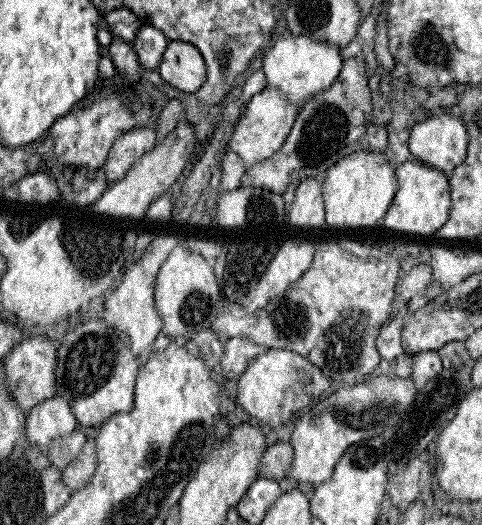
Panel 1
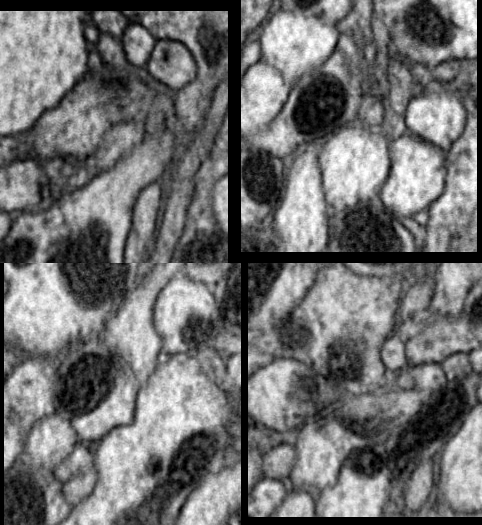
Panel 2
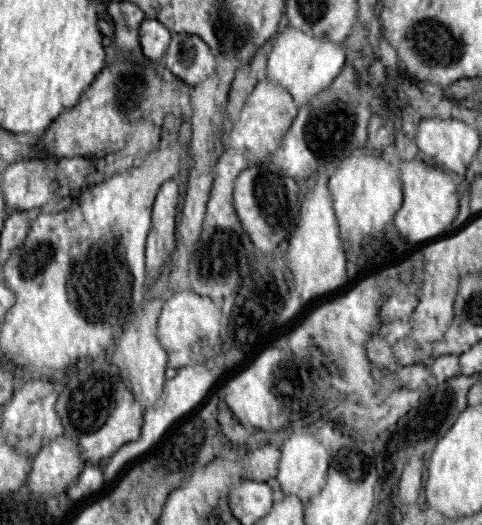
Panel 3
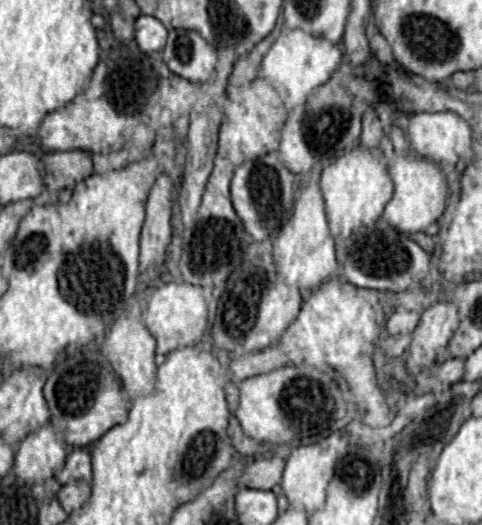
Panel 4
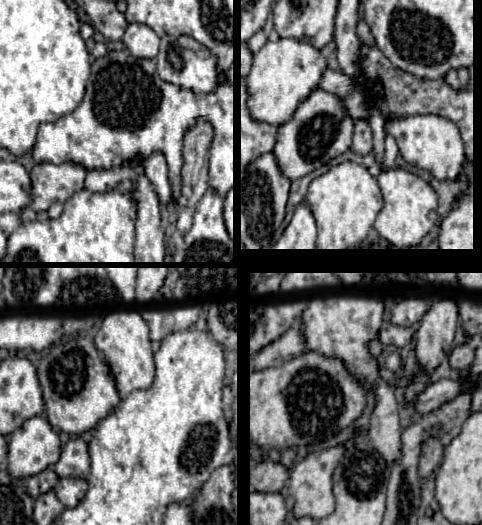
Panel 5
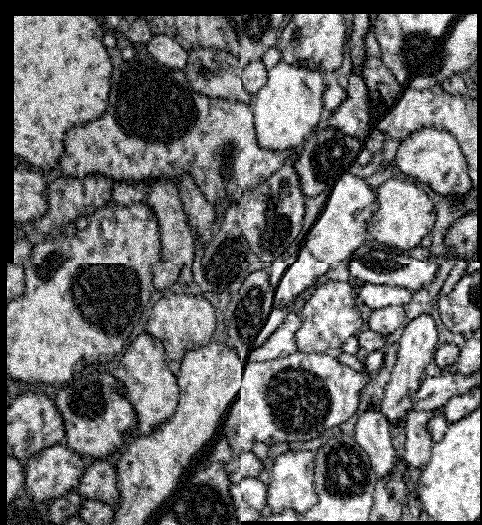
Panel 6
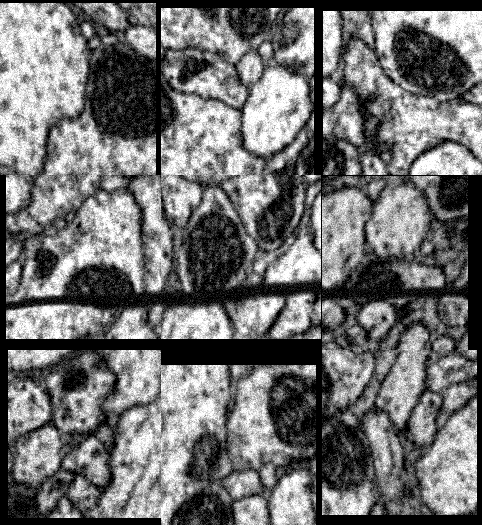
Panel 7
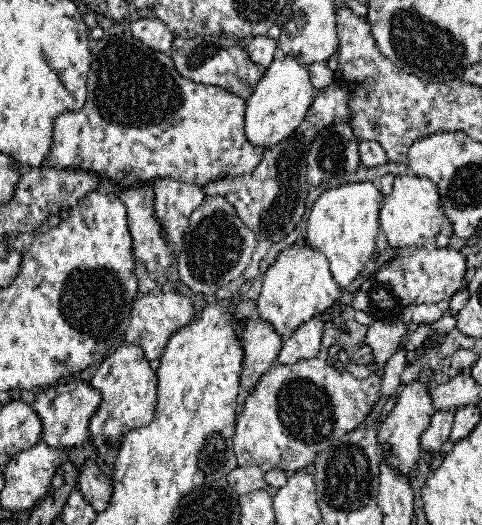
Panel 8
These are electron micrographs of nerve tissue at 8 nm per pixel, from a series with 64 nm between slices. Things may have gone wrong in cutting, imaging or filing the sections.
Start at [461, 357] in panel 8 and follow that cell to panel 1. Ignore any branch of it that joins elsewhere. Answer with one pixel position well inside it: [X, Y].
[454, 355]

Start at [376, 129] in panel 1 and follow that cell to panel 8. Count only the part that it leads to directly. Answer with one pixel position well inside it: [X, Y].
[373, 154]

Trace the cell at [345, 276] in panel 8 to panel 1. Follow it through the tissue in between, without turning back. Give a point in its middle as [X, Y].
[359, 190]

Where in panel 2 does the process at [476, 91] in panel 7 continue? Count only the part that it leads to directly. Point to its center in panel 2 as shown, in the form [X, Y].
[449, 71]

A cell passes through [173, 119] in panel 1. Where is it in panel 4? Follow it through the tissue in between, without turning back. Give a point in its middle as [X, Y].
[166, 140]

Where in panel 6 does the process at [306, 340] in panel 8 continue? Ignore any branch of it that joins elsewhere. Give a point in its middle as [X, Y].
[283, 344]

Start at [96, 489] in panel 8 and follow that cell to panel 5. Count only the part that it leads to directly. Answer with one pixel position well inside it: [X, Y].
[74, 462]

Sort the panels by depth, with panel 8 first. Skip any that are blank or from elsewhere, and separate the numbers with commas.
8, 7, 6, 5, 4, 3, 2, 1

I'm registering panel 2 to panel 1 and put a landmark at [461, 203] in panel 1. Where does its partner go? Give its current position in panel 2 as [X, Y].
[458, 176]

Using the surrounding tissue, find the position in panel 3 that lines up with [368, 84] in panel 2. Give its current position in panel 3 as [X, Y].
[378, 102]

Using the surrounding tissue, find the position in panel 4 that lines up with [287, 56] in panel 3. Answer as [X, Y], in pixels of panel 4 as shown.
[284, 52]

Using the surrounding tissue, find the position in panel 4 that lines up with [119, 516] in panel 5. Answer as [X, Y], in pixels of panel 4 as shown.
[124, 523]

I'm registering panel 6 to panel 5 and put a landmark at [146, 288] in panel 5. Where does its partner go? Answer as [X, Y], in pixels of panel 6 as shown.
[164, 267]

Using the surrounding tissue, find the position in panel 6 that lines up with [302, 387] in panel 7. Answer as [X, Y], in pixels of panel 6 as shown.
[301, 379]

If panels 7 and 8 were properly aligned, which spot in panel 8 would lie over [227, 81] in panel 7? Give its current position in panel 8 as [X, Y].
[234, 66]

